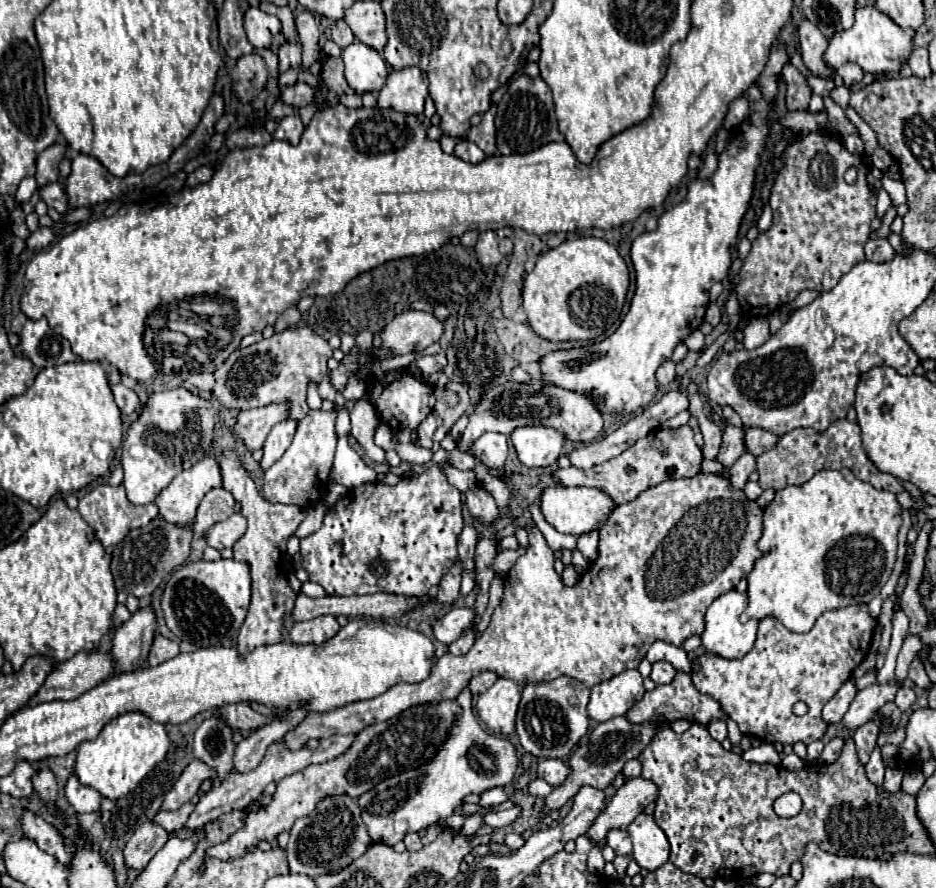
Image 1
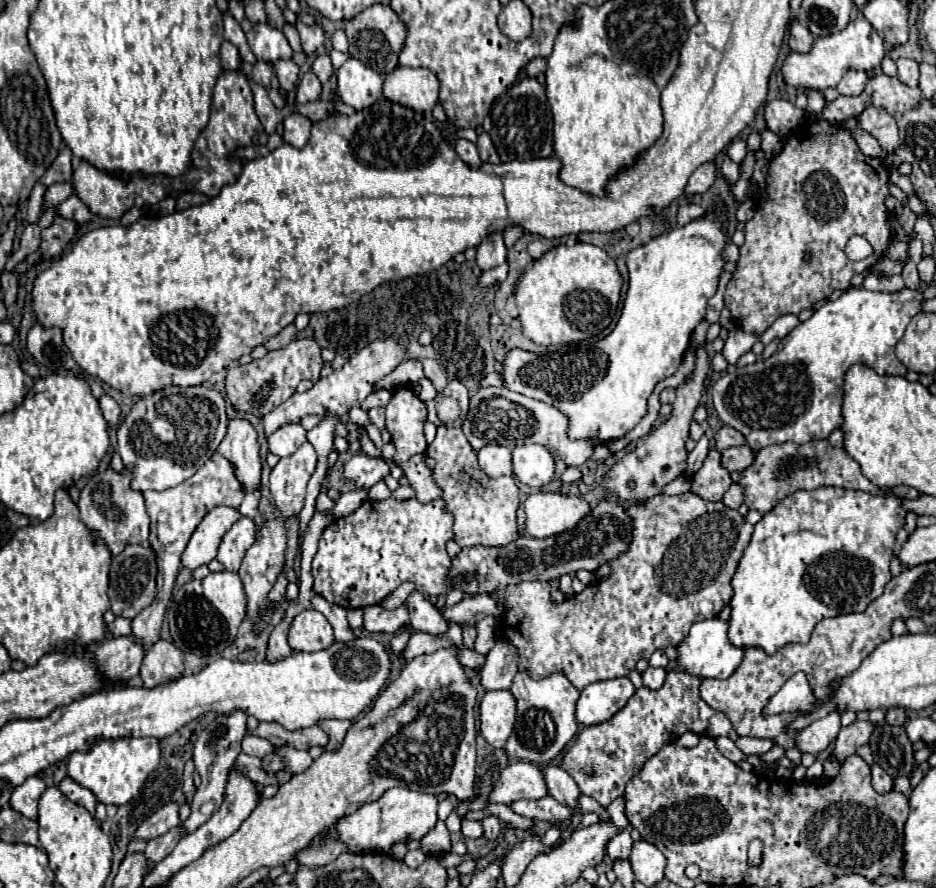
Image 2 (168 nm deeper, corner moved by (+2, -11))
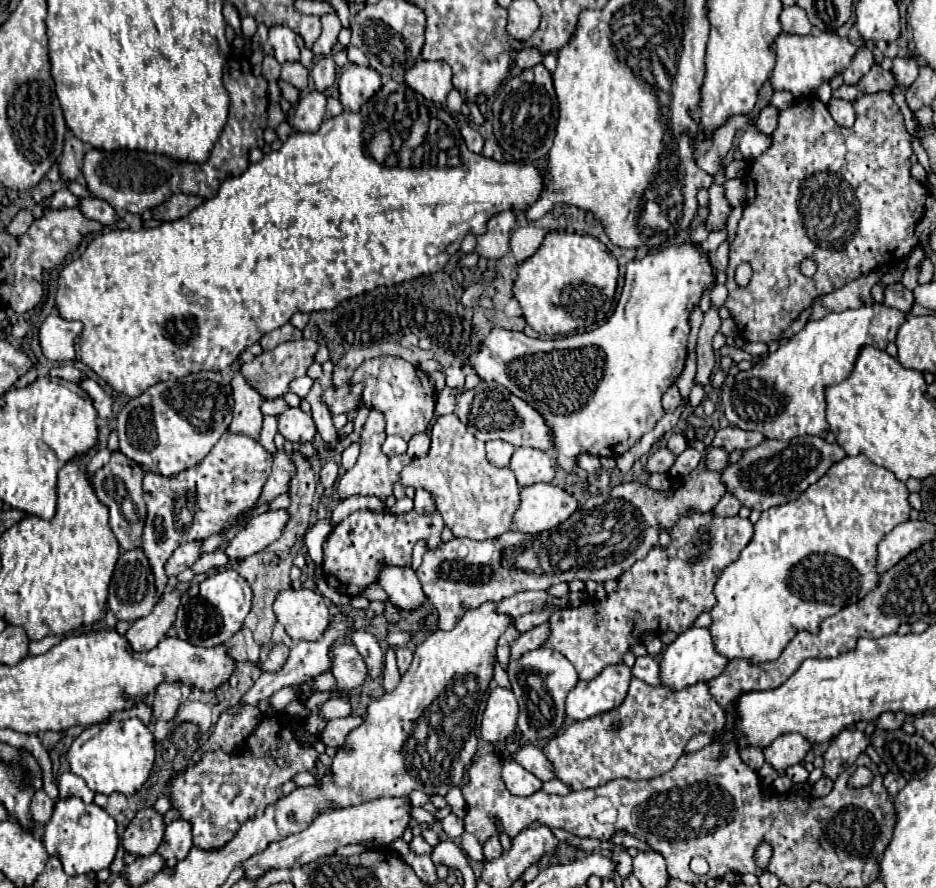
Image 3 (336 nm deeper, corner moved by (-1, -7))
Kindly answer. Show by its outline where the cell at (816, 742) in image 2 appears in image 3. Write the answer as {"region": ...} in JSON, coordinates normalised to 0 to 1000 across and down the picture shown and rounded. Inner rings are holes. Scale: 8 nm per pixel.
{"region":[[[842,825],[838,830],[831,830],[821,843],[816,843],[818,859],[825,861],[829,868],[838,868],[846,861],[853,861],[863,843],[868,843],[865,834],[859,834],[855,825]]]}

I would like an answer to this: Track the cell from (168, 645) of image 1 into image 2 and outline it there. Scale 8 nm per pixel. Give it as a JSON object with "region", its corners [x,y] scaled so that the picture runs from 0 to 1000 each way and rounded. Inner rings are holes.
{"region":[[[170,720],[155,733],[151,747],[151,765],[155,774],[168,774],[181,765],[189,765],[196,758],[196,735],[181,722]]]}

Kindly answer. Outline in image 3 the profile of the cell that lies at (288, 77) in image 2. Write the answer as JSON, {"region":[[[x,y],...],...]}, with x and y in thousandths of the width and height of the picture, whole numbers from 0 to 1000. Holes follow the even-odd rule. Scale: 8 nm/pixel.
{"region":[[[318,69],[316,71],[303,71],[299,89],[312,93],[318,102],[323,102],[329,98],[329,78]]]}

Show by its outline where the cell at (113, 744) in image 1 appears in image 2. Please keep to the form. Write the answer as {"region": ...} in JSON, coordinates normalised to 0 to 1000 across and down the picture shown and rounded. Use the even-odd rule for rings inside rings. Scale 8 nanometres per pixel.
{"region":[[[129,830],[129,832],[110,832],[101,837],[95,848],[76,848],[74,850],[74,875],[99,891],[106,904],[112,907],[134,907],[140,902],[159,870],[170,861],[170,834],[166,830]]]}

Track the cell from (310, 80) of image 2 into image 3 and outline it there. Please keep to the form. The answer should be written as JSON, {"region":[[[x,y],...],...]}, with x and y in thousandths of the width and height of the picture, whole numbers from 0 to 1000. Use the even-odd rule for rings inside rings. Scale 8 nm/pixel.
{"region":[[[342,64],[335,71],[333,78],[333,89],[335,89],[335,98],[340,102],[348,102],[357,91],[359,91],[359,71],[355,64]]]}

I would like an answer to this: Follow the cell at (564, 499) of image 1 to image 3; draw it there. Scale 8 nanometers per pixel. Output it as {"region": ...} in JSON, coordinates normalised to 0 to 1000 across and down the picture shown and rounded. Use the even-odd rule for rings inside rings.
{"region":[[[575,544],[556,553],[556,569],[549,578],[547,593],[556,600],[579,600],[605,587],[618,566],[603,551],[588,544]]]}

